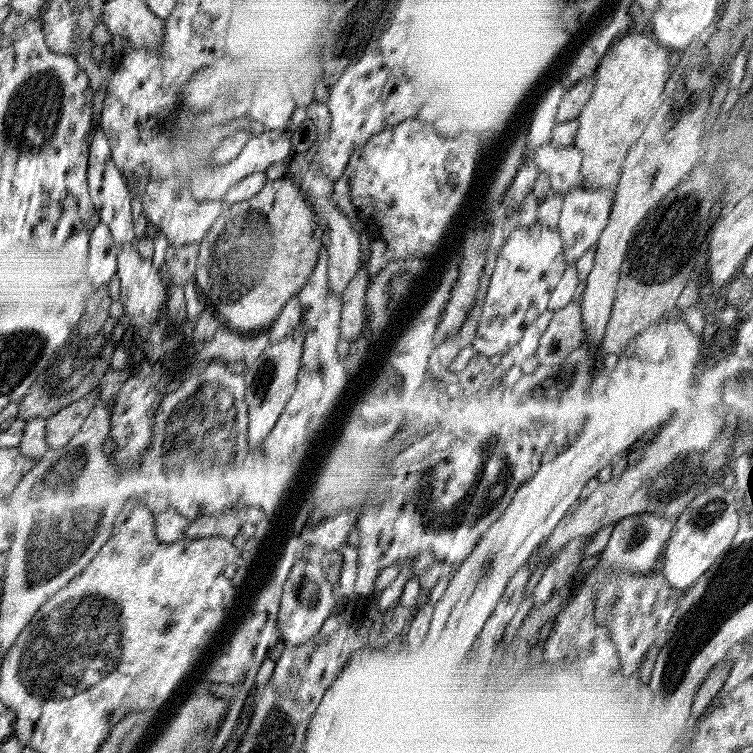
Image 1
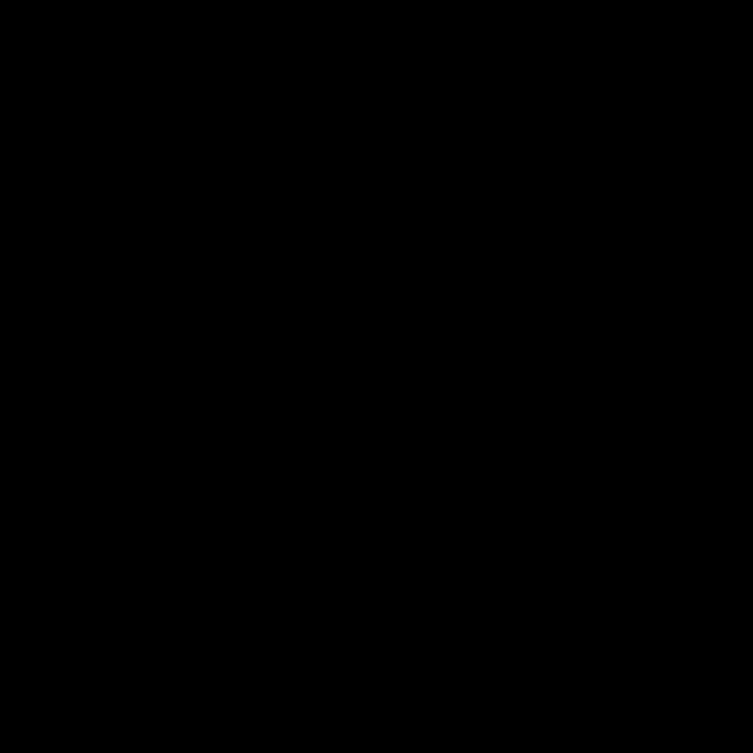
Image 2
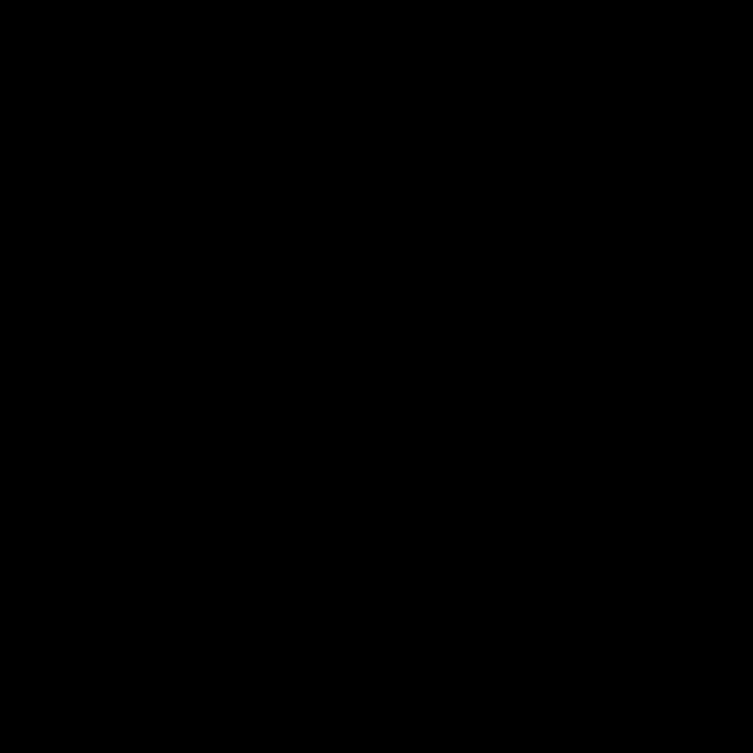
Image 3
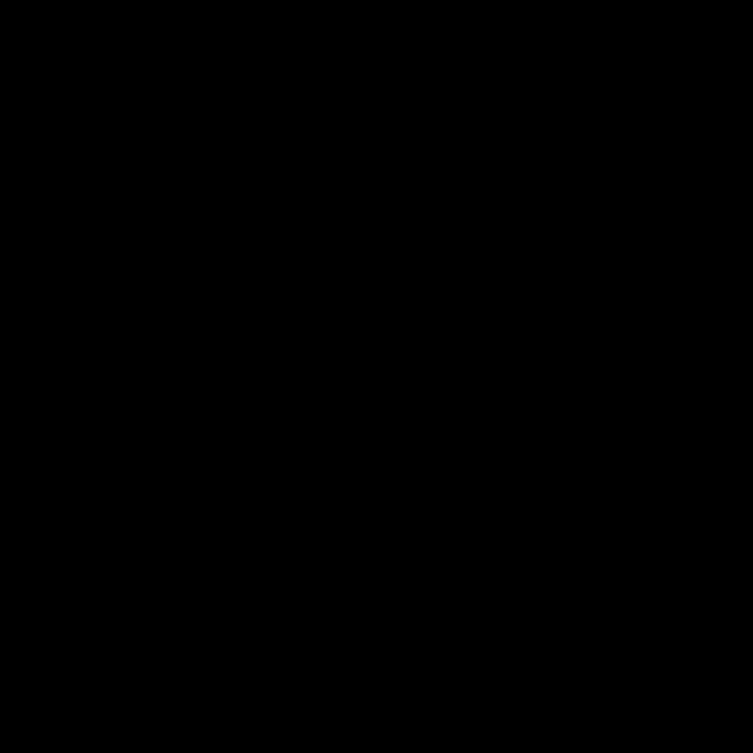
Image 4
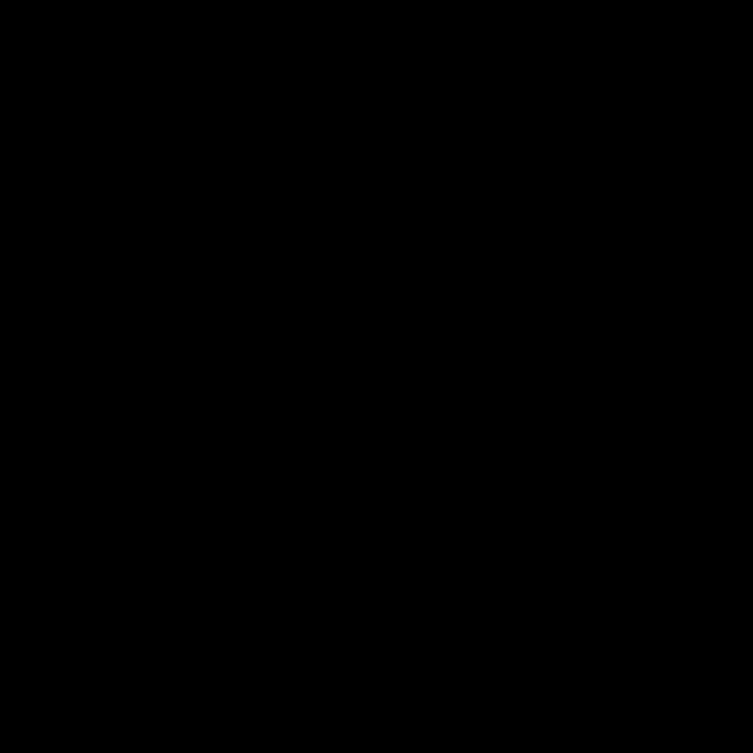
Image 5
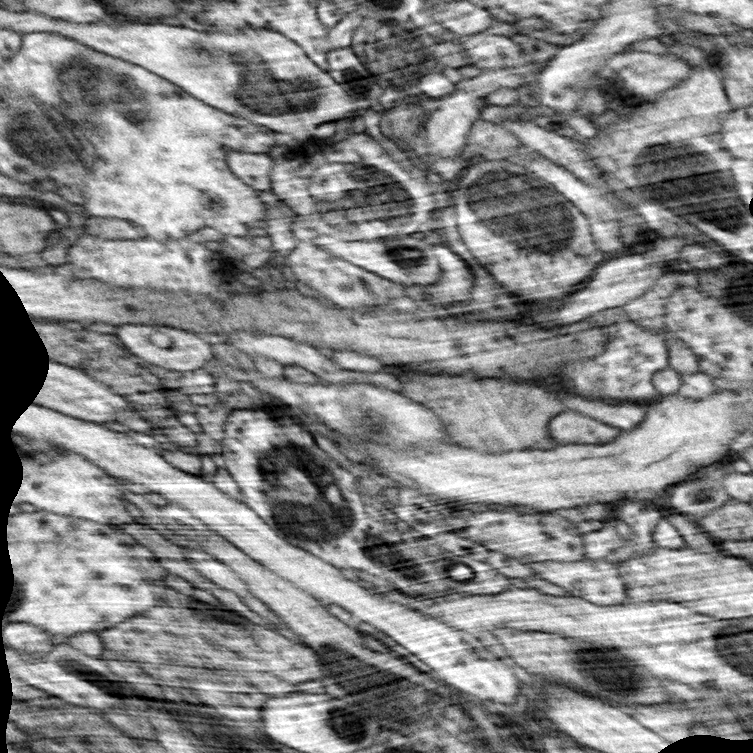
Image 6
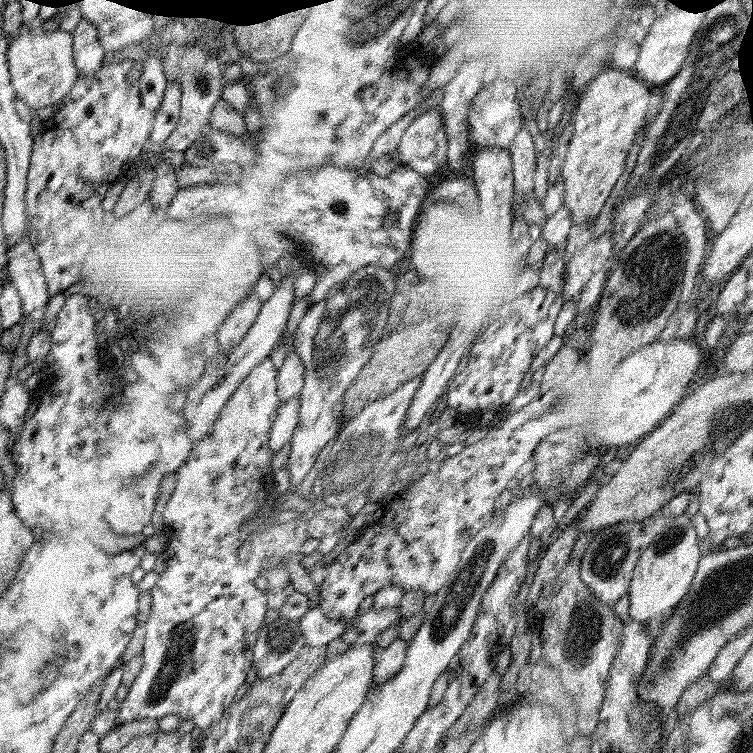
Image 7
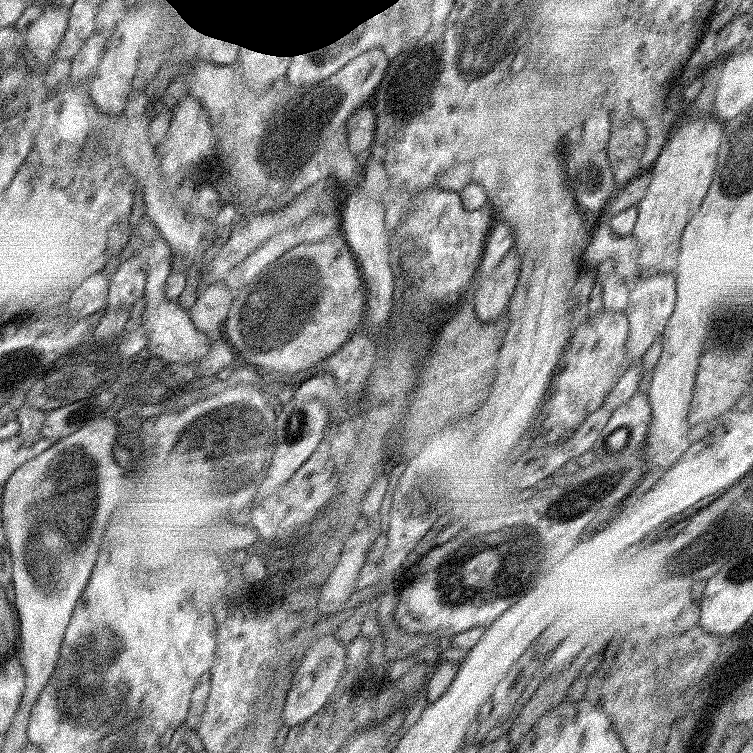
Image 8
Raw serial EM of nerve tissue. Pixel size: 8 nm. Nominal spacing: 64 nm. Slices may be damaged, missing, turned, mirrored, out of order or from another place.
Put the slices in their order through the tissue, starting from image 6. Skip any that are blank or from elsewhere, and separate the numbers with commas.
6, 8, 1, 7

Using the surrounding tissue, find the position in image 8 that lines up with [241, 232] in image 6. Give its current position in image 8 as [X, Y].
[225, 577]

